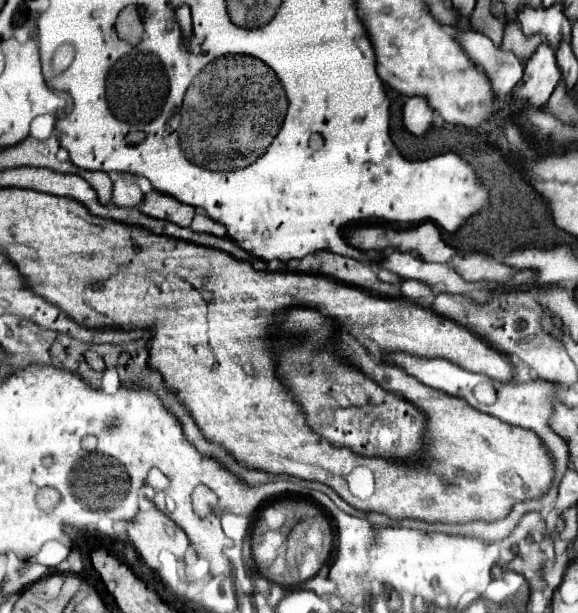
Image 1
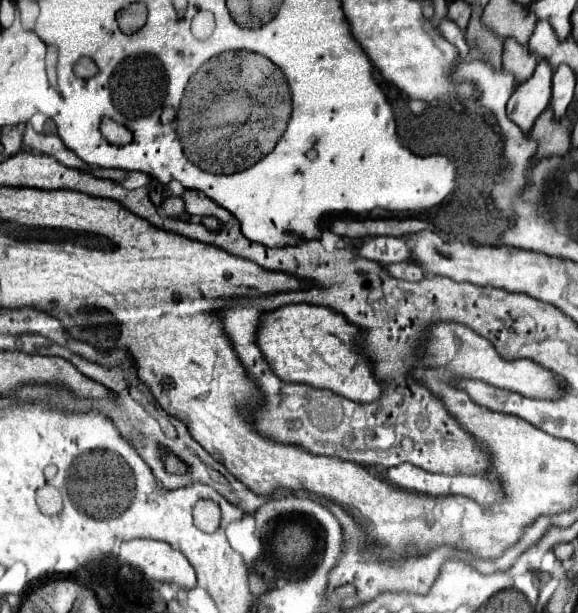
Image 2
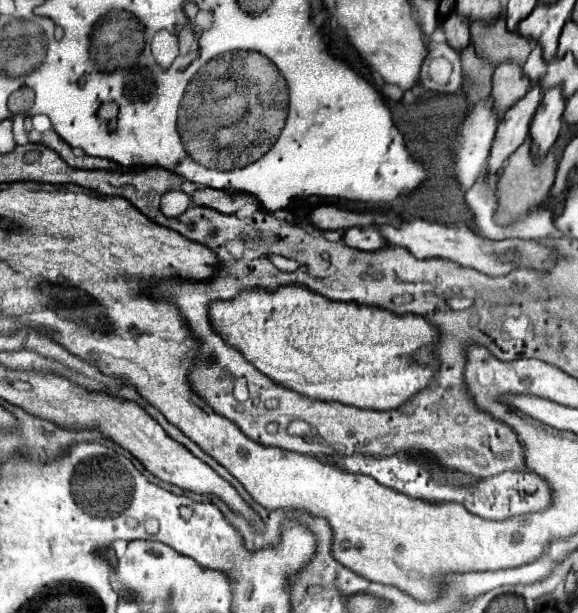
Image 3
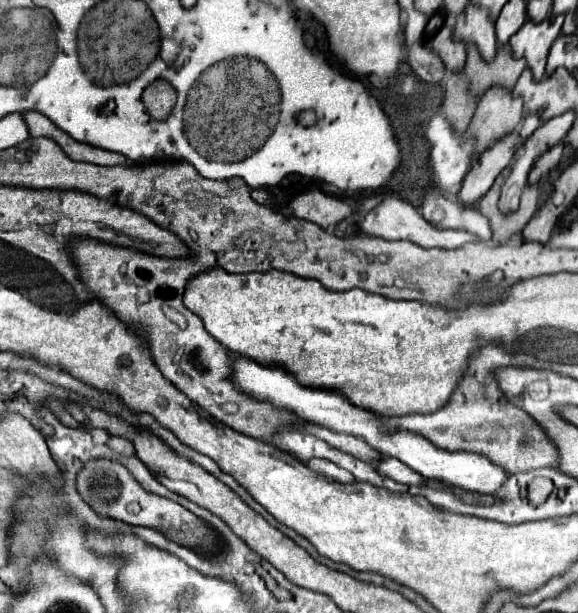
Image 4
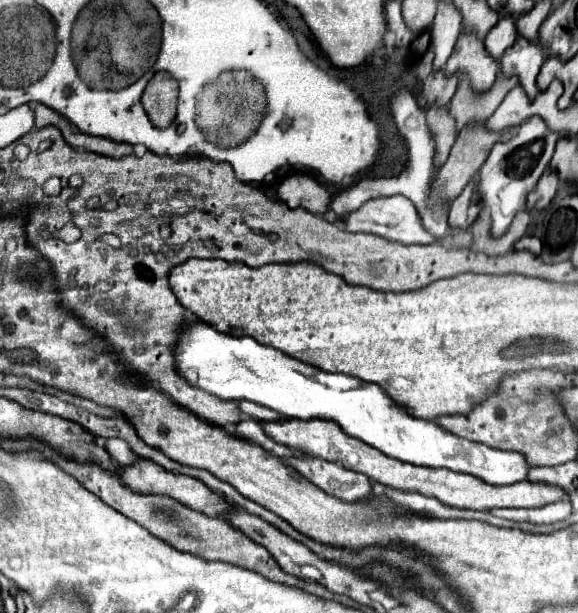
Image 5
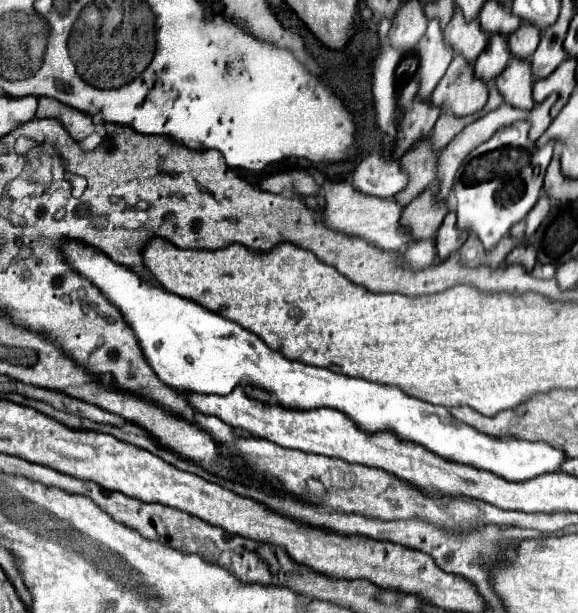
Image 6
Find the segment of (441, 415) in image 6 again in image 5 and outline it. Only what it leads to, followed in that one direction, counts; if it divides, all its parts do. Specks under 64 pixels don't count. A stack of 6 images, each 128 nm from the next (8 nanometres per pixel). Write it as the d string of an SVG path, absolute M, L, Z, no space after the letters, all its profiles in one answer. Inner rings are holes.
M194 320L180 332L176 368L188 380L188 384L216 394L218 398L250 400L296 420L332 420L342 428L344 434L414 466L464 472L492 486L516 484L524 480L530 470L524 456L518 452L504 452L470 442L446 432L436 422L410 416L404 408L392 404L390 396L376 384L344 374L322 372L286 356L284 352L278 352L272 346L258 344L254 338L220 334L210 324L200 320Z

